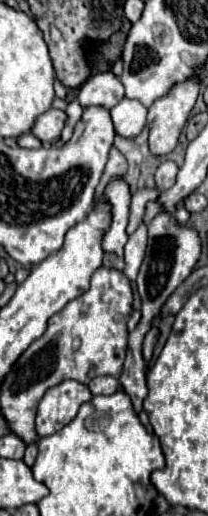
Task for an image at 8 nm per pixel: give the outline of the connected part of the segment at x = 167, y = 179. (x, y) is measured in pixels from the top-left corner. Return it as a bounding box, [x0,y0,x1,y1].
[155,160,179,190]

